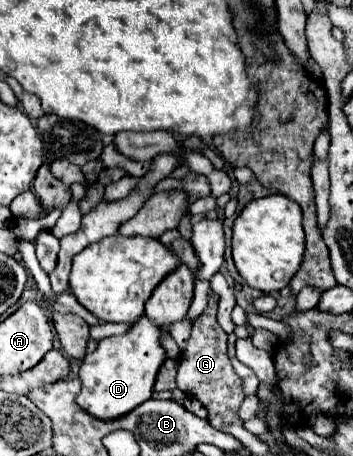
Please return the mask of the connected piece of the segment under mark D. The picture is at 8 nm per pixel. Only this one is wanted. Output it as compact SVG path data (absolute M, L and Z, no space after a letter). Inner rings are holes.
M145 314L133 322L133 326L121 336L109 336L99 342L93 354L87 354L79 378L83 382L83 390L77 398L77 404L95 414L95 418L111 420L119 418L145 400L153 396L153 384L159 368L167 358L167 350L161 344L163 334L169 334L165 326L157 326Z

